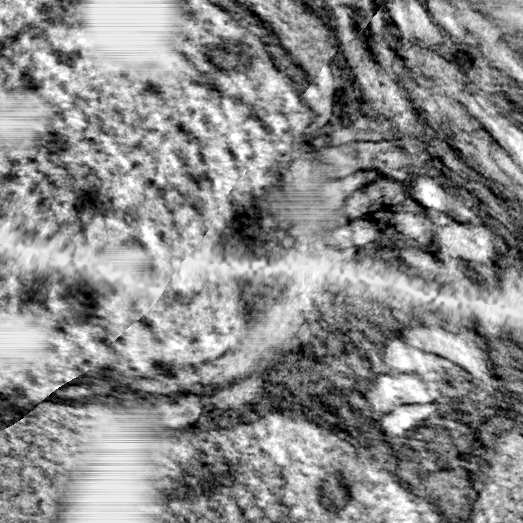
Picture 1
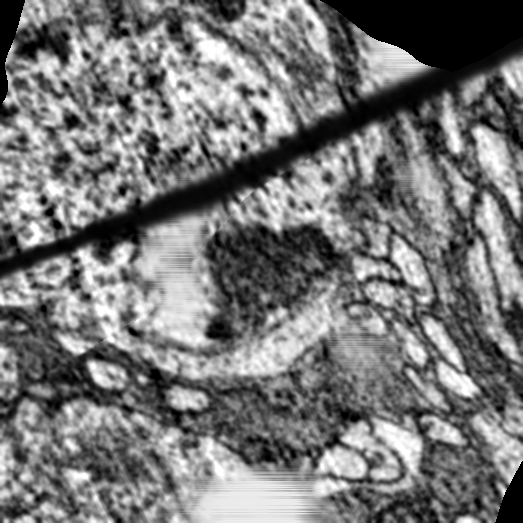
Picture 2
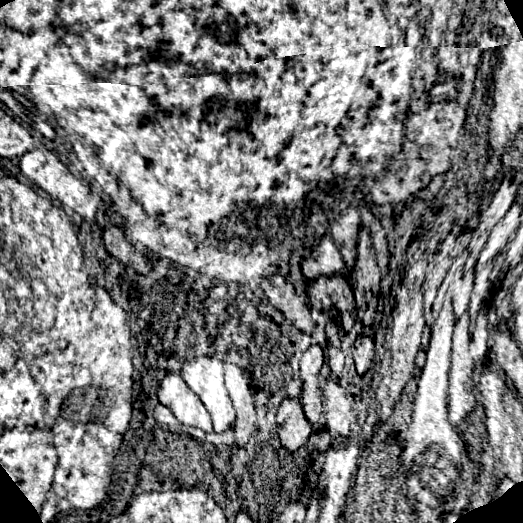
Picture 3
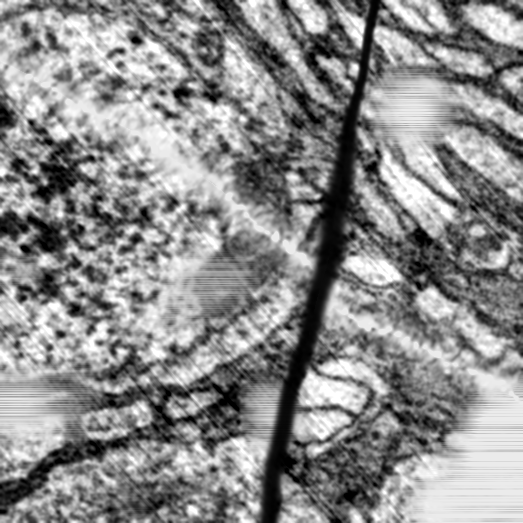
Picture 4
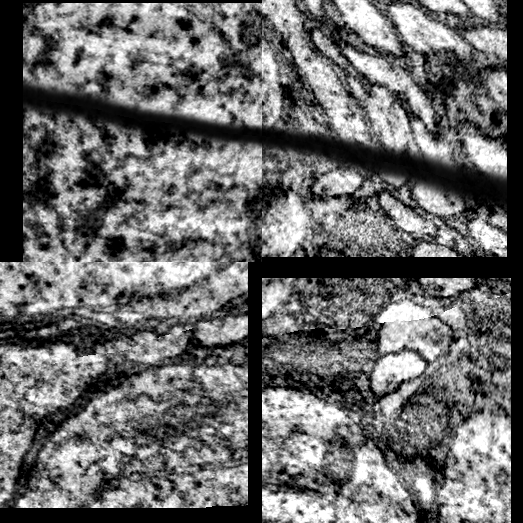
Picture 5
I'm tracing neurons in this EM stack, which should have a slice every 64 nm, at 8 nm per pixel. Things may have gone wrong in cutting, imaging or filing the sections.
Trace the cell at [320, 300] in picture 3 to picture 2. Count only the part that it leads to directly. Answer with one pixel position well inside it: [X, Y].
[385, 295]

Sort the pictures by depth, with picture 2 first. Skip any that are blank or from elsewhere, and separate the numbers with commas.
2, 1, 5, 4, 3

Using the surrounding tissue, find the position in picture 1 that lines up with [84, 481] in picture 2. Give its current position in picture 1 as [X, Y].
[187, 510]

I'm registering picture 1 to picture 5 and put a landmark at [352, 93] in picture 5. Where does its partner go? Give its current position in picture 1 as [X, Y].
[398, 79]

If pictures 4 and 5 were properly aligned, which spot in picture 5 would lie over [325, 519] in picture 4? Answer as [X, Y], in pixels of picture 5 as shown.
[396, 483]

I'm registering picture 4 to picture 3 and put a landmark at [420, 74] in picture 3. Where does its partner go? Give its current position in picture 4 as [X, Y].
[177, 50]

